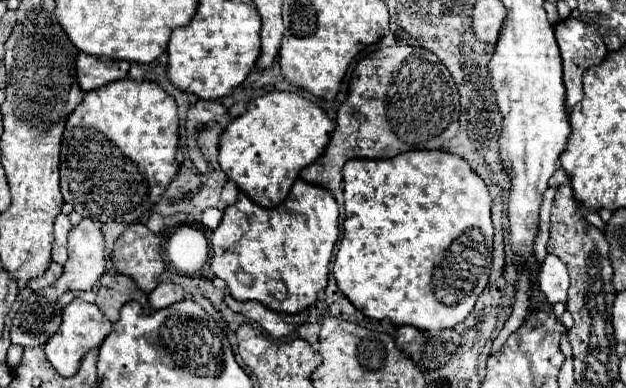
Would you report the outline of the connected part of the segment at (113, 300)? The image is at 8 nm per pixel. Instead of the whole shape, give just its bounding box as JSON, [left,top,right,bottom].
[95,276,149,322]

